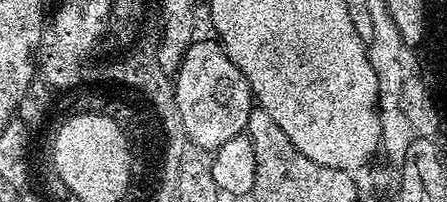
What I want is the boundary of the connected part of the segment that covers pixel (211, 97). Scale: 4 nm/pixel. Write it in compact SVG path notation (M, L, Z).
M195 39L180 62L172 85L178 124L196 147L217 150L245 133L250 111L256 107L254 92L242 71L228 58L217 39Z

